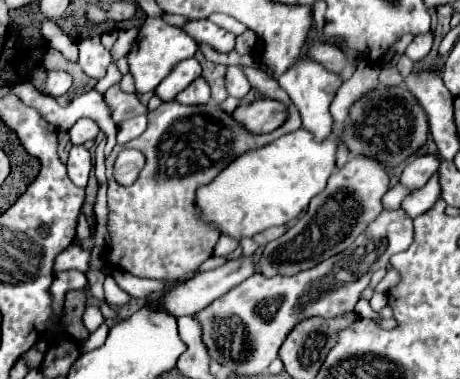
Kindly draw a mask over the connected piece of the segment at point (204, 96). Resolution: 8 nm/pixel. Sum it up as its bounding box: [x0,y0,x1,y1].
[174,78,212,106]

